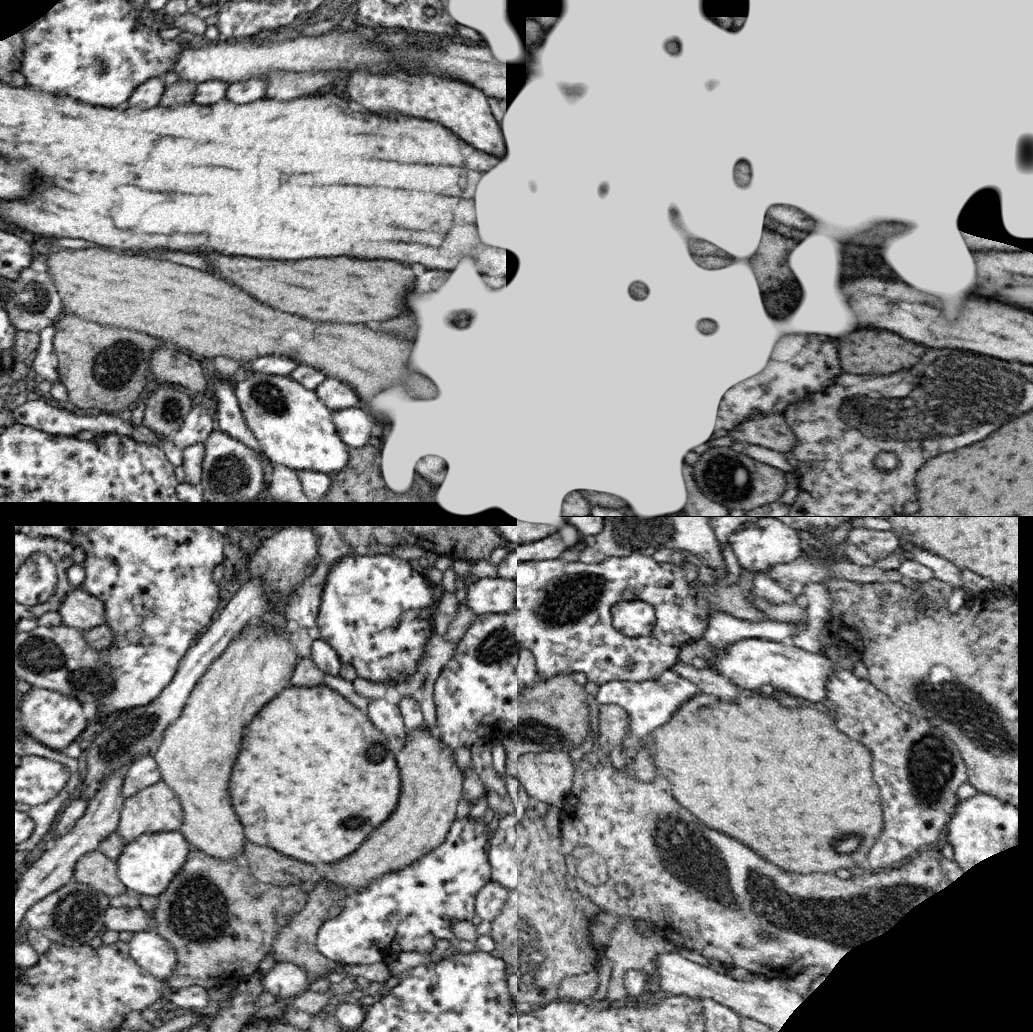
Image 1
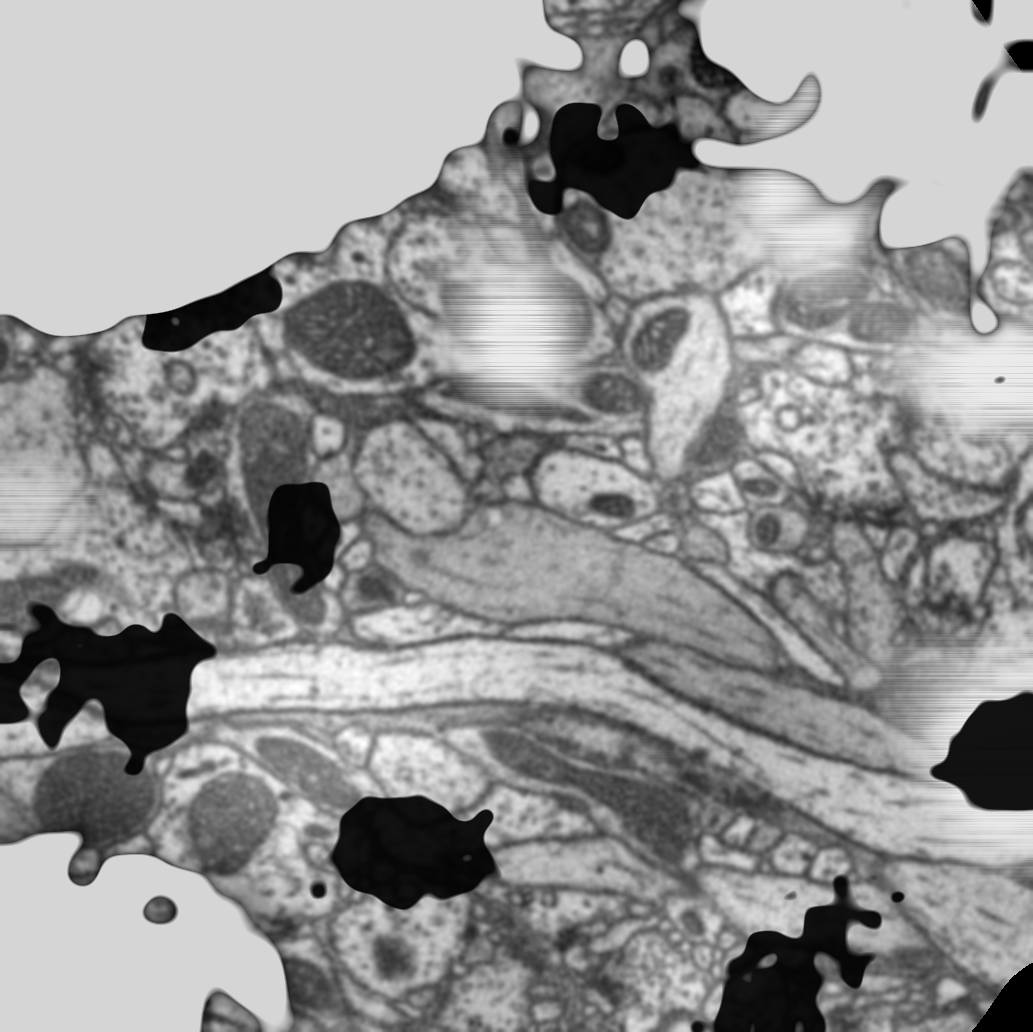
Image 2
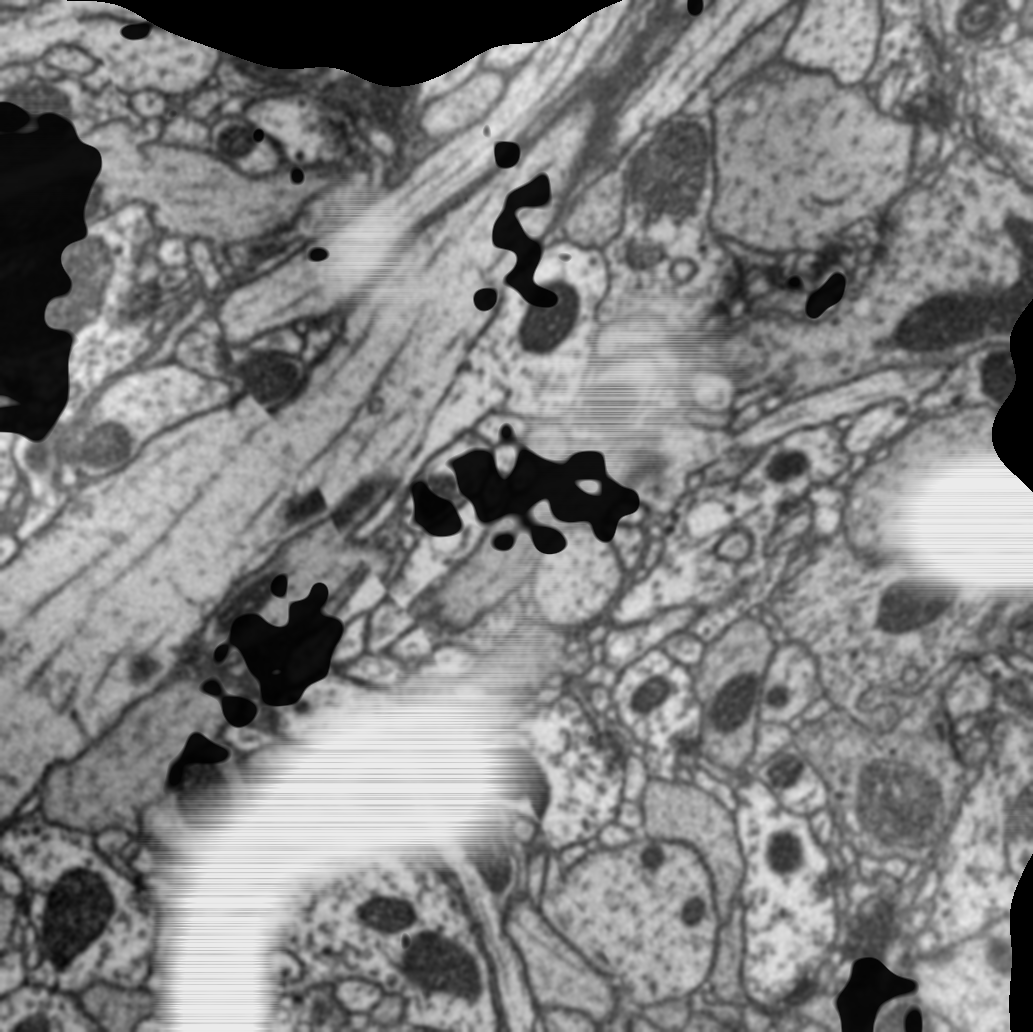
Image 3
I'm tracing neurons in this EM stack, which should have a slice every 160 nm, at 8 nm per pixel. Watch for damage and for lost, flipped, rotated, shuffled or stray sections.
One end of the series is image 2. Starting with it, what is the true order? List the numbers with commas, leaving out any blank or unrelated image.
2, 1, 3

